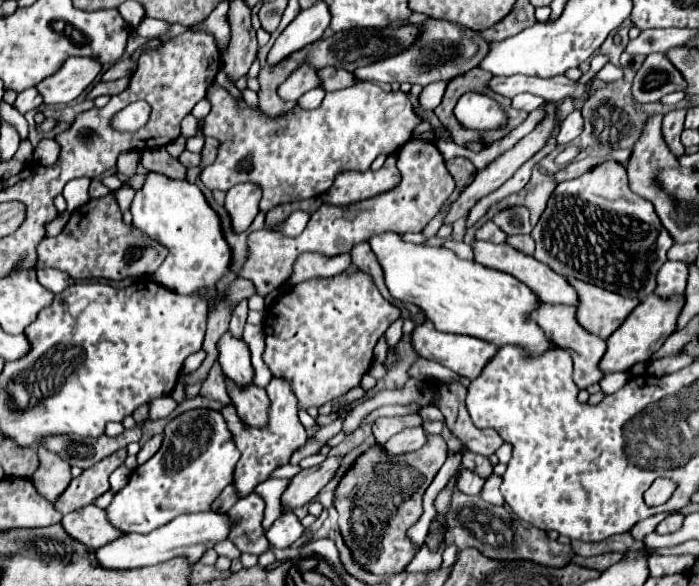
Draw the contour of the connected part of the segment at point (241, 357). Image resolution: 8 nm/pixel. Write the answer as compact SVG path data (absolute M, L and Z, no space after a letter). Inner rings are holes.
M225 332L217 342L219 364L227 378L237 382L239 386L253 382L253 366L249 358L249 348L243 340L233 338L231 332Z

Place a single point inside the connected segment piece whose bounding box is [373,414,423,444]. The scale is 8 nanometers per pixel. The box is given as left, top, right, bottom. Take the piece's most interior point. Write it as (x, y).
(384, 428)

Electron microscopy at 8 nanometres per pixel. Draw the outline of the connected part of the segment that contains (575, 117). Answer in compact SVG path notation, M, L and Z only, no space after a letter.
M571 112L563 122L561 122L561 130L557 134L557 144L569 144L573 142L583 130L583 116L581 112Z

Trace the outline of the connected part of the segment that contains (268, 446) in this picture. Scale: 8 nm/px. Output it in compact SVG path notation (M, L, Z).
M271 378L271 382L265 386L265 390L271 400L271 412L269 412L267 426L263 426L263 428L251 428L249 424L245 424L237 416L237 410L233 404L227 404L225 408L221 408L221 414L227 420L227 428L231 430L233 442L235 442L237 450L241 452L241 458L239 458L239 462L235 466L235 474L233 474L233 486L235 486L235 492L239 498L249 496L257 484L269 480L273 470L287 464L291 454L307 442L307 432L297 416L297 412L299 412L297 398L291 392L289 384L281 378Z

